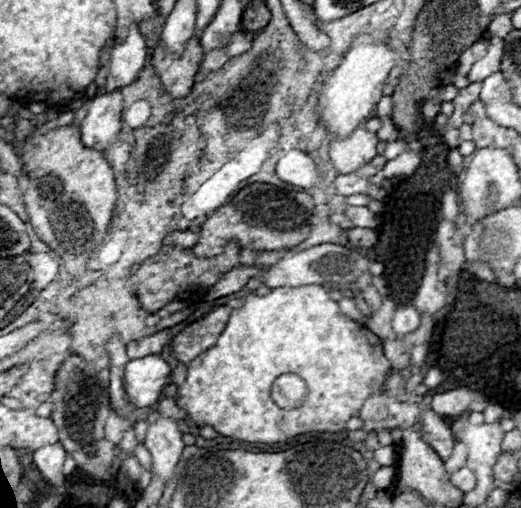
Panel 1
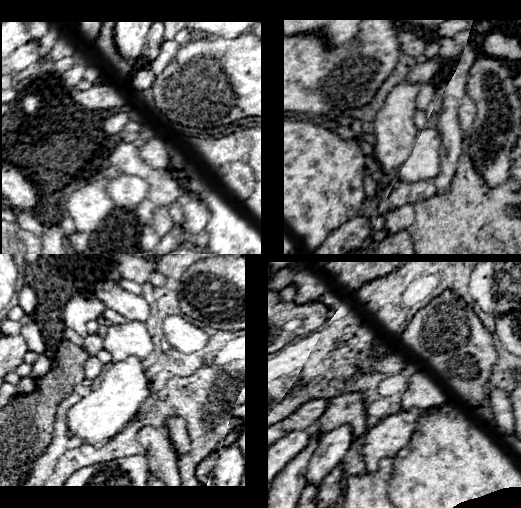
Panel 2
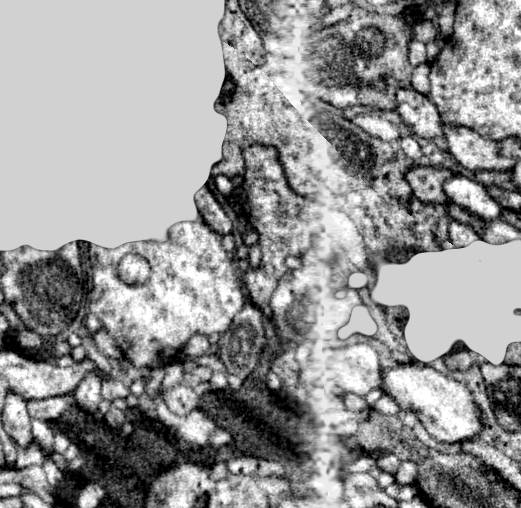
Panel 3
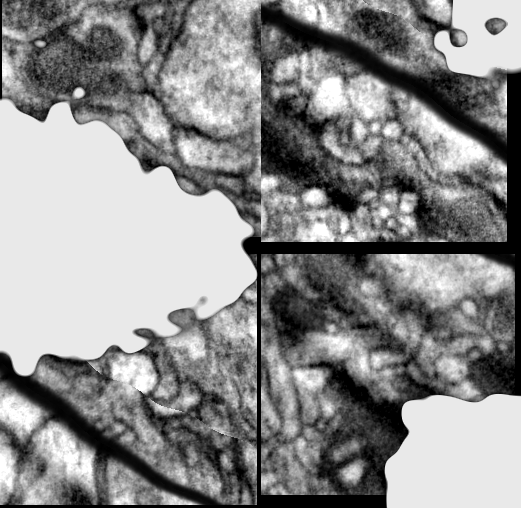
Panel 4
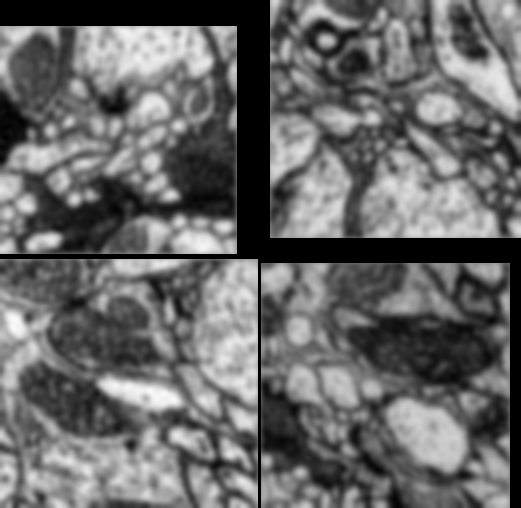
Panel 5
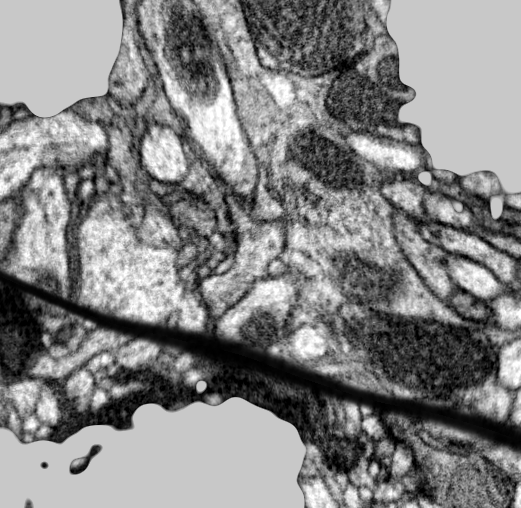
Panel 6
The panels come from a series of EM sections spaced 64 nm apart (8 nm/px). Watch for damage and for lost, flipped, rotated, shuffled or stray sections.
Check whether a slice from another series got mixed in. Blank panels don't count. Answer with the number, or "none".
none

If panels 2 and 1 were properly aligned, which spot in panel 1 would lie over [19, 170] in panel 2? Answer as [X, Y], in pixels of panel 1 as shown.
[498, 316]

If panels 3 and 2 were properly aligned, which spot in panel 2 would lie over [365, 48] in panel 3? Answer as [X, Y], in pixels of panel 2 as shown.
[457, 367]

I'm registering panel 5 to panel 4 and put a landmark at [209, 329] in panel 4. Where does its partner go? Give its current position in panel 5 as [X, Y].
[512, 79]

